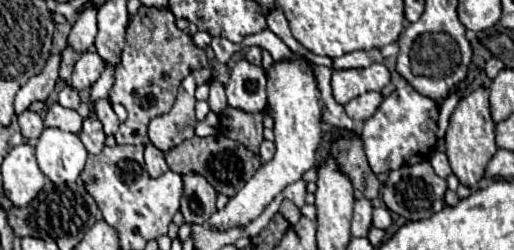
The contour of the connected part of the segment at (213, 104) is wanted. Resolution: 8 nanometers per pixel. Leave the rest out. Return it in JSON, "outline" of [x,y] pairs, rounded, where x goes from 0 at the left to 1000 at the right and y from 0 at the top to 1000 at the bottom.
{"outline":[[[409,328],[409,384],[405,384],[405,424],[416,456],[432,456],[432,440],[444,424],[440,416],[440,376],[436,376],[436,344],[428,328]]]}

